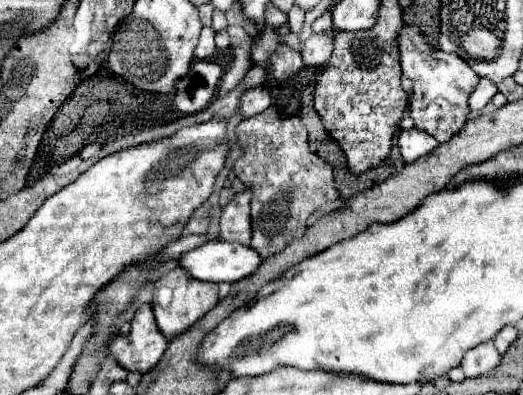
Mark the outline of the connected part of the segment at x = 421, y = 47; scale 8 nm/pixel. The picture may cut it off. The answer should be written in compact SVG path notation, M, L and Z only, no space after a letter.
M403 26L399 34L399 50L403 74L413 80L411 118L415 122L415 128L425 130L439 144L443 144L465 126L469 114L467 98L475 90L479 76L457 54L445 54L431 48L427 44L427 38L415 26Z

